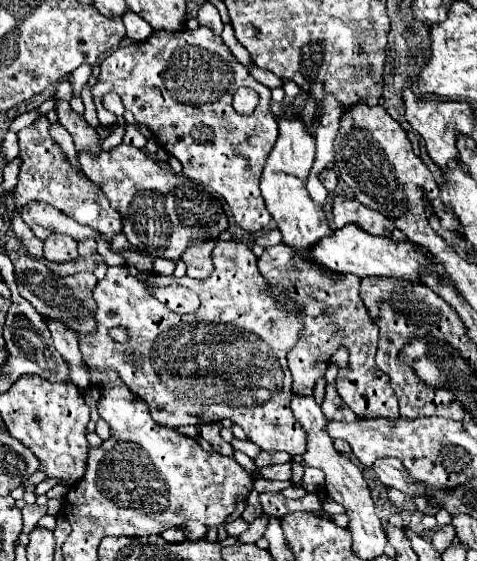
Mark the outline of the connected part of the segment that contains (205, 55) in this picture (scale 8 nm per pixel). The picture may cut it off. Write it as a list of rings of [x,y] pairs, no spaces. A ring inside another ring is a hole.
[[[200,26],[196,30],[182,30],[182,32],[158,30],[146,42],[130,44],[130,46],[122,46],[118,50],[114,50],[102,62],[102,72],[98,76],[98,84],[92,88],[96,110],[98,110],[98,120],[102,126],[116,124],[116,116],[102,106],[102,96],[112,90],[122,98],[124,108],[130,110],[134,114],[134,118],[154,134],[158,144],[170,156],[174,156],[182,162],[182,166],[184,166],[182,172],[188,178],[204,182],[206,186],[210,186],[216,194],[220,194],[228,202],[228,206],[236,218],[236,224],[240,228],[244,228],[248,232],[256,232],[270,224],[272,216],[270,216],[266,202],[258,188],[266,158],[272,152],[276,138],[278,138],[278,124],[270,112],[270,102],[272,102],[270,88],[266,88],[264,84],[256,82],[250,76],[248,68],[234,58],[234,54],[230,52],[230,48],[224,44],[224,40],[220,36],[216,36],[206,26]],[[240,86],[254,88],[260,96],[258,108],[250,116],[242,116],[232,108],[232,96],[236,94],[236,90]]]

